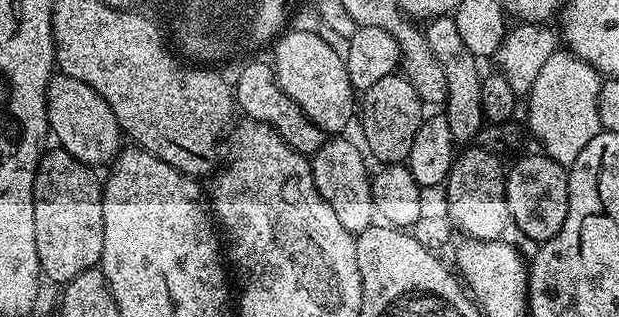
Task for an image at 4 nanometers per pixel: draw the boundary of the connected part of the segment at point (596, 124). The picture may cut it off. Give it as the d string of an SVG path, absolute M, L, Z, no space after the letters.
M557 52L542 64L538 76L532 85L532 91L526 95L528 102L528 126L534 137L540 141L539 149L554 159L559 166L570 168L582 148L602 133L598 116L598 92L601 75L590 64L586 64L571 52Z

